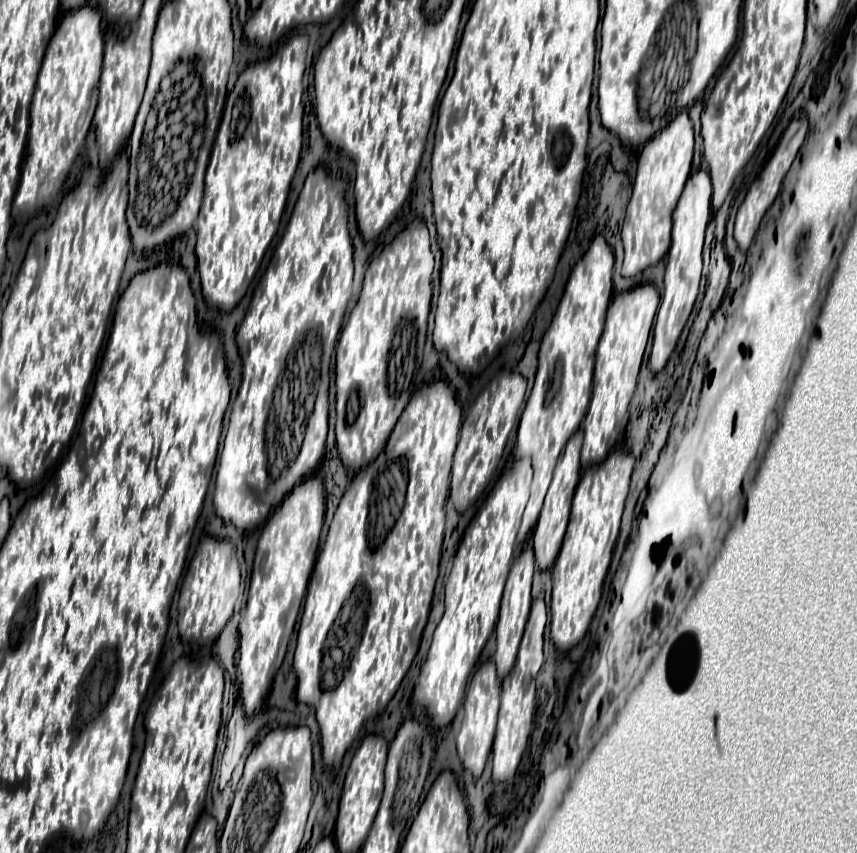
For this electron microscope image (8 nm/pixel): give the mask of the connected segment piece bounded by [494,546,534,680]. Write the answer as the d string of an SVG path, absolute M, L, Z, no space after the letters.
M528 546L512 564L506 588L504 588L504 598L502 598L502 608L500 608L500 620L496 626L496 654L494 654L494 662L498 668L498 678L504 680L504 676L512 670L514 662L516 662L516 654L518 654L518 646L524 634L524 626L530 614L530 606L532 606L532 576L534 576L534 550Z

